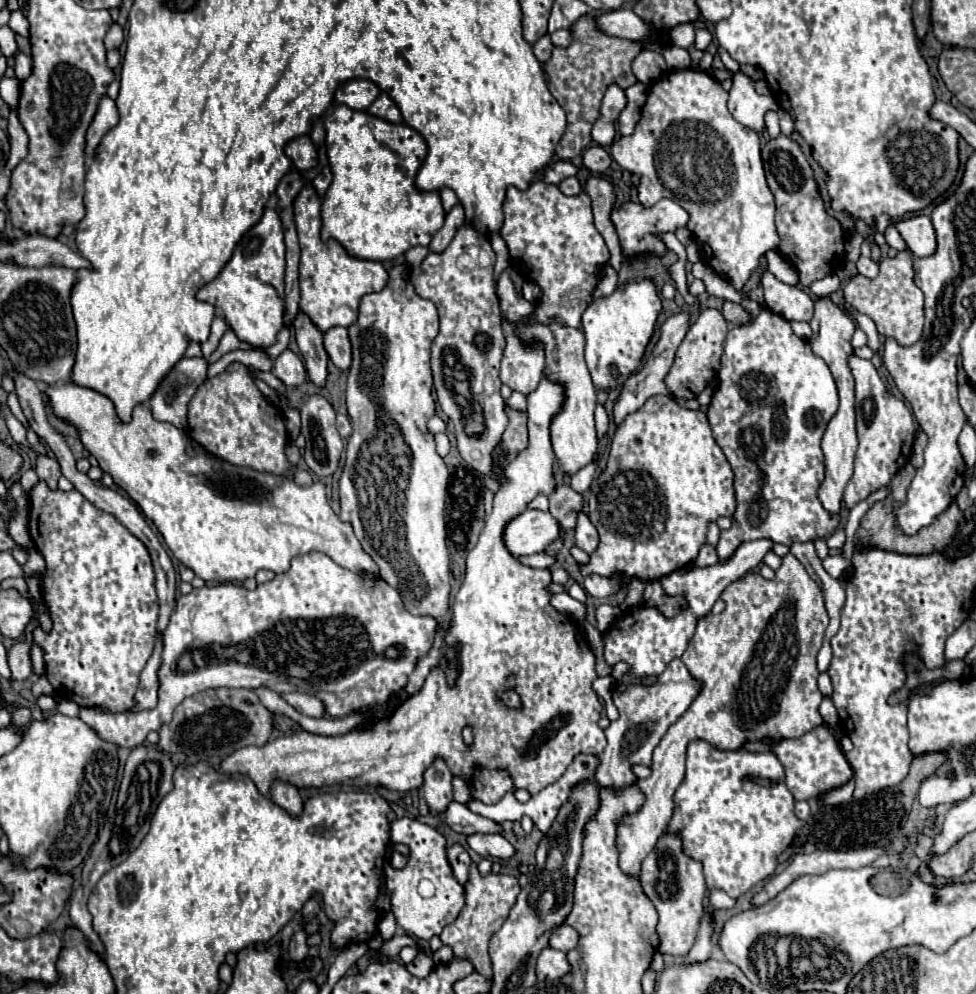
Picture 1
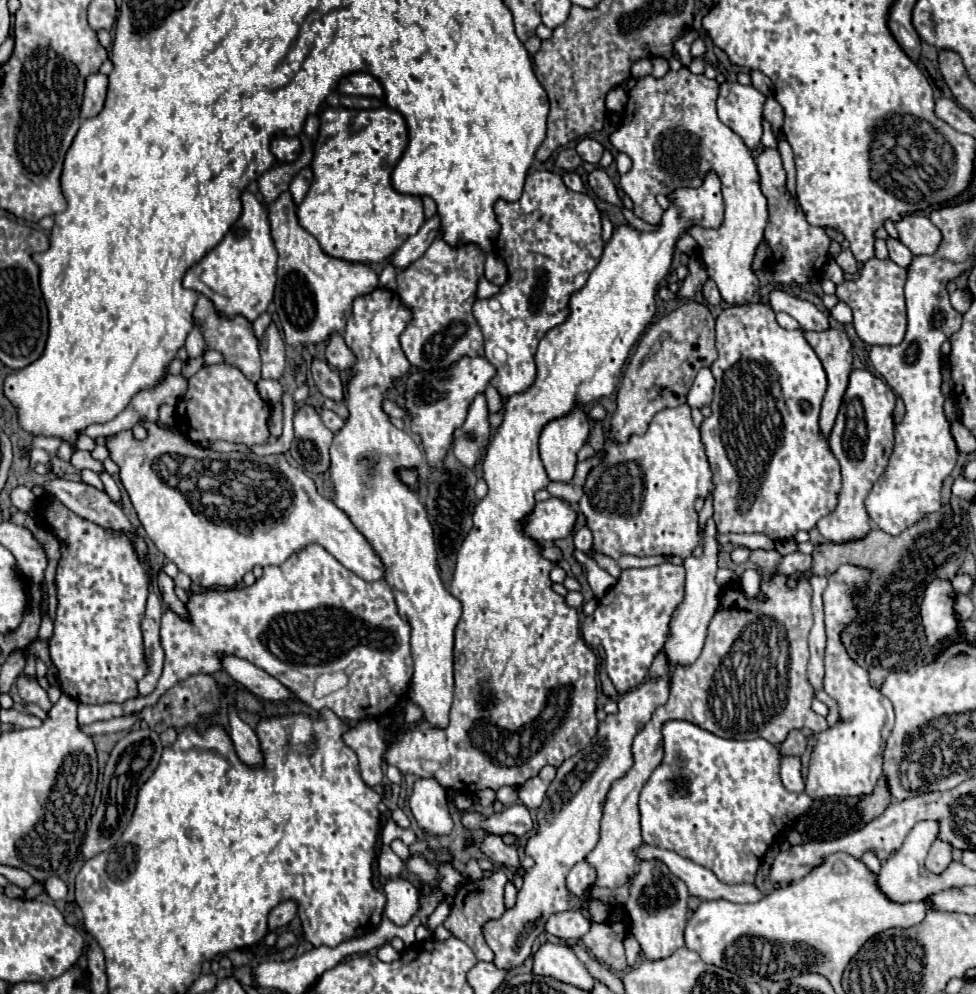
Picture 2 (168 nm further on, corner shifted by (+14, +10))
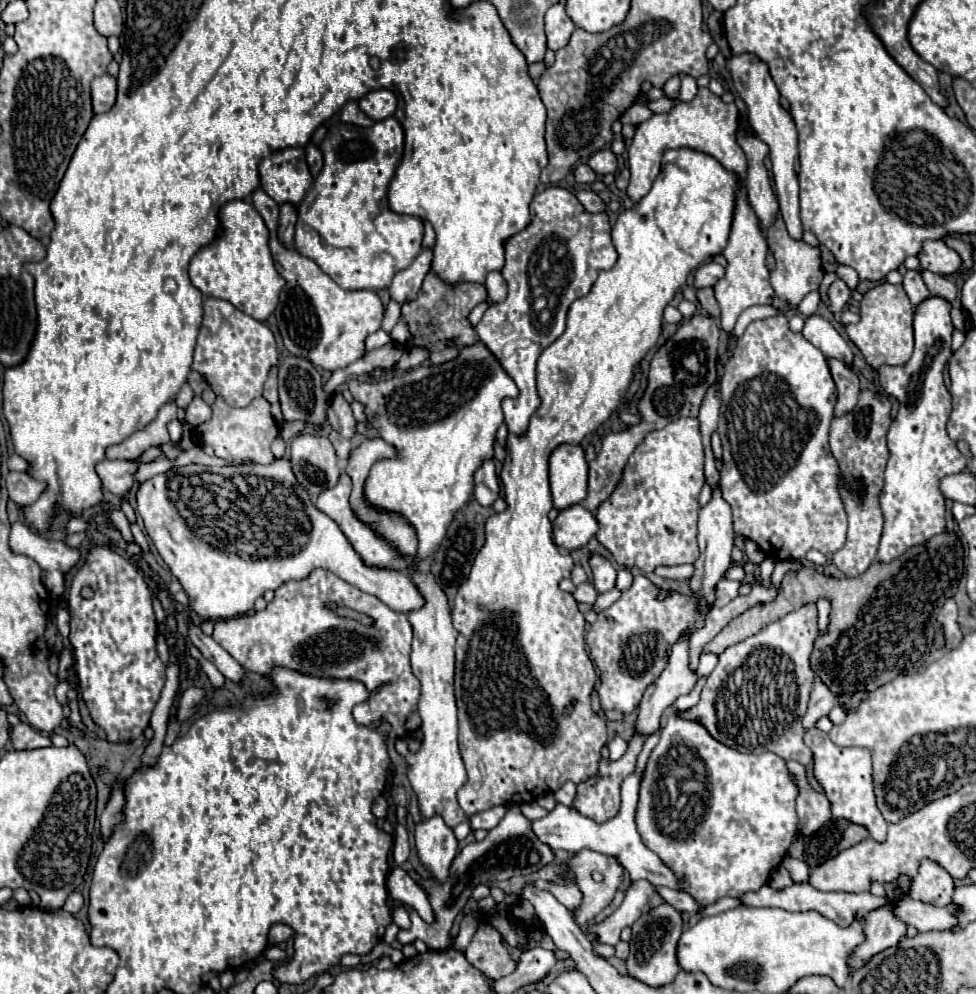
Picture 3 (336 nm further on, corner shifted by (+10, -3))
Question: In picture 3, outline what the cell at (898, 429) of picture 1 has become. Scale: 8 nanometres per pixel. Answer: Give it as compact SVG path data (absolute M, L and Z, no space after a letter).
M862 391L856 409L832 421L830 427L830 451L840 465L840 495L844 509L848 513L848 537L844 547L840 547L832 561L846 577L856 577L864 573L878 553L880 533L882 533L882 511L878 497L884 483L884 469L888 461L886 433L890 429L890 401L884 393Z

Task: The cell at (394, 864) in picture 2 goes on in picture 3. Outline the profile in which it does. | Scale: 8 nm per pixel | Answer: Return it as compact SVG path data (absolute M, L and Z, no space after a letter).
M392 867L390 869L390 875L388 875L388 893L398 903L414 907L424 921L428 921L428 923L434 921L432 909L430 909L430 903L428 903L424 891L420 889L420 885L416 885L410 879L410 875L402 867Z

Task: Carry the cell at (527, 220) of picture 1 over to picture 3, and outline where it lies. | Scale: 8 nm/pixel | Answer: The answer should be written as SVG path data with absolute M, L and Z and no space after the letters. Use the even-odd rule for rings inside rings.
M546 187L544 191L536 193L530 203L530 217L532 221L526 229L504 241L506 265L502 269L502 275L508 283L508 297L502 303L492 303L476 325L480 341L492 351L492 355L500 361L504 371L514 379L516 387L520 389L518 397L506 397L502 401L506 425L512 433L526 431L530 415L540 405L540 395L536 389L536 363L540 353L552 341L556 341L560 333L564 333L566 311L570 303L590 293L592 281L596 281L598 273L604 269L612 269L612 265L616 263L616 249L610 237L608 215L604 211L588 213L568 189ZM542 241L554 241L554 245L564 245L564 263L572 263L572 275L564 283L564 297L556 299L556 305L552 305L552 309L546 307L542 311L536 311L532 289L528 289L528 261Z

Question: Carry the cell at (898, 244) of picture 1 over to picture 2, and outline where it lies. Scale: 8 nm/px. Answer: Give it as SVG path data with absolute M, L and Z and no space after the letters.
M888 238L886 240L886 246L888 246L888 252L890 252L890 260L892 262L896 262L902 268L908 268L910 266L910 262L912 262L914 256L912 256L912 252L902 242L898 242L894 238Z

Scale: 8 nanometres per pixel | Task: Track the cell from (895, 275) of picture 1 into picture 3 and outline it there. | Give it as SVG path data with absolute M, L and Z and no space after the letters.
M880 283L864 293L860 301L860 321L856 325L848 325L846 333L874 369L878 369L880 365L904 365L914 349L912 315L914 307L908 301L902 285Z

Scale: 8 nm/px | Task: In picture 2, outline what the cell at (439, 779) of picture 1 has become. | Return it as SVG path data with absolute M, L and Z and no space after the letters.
M420 778L410 796L410 810L418 826L432 836L446 836L452 832L452 818L448 812L446 790L434 778Z

